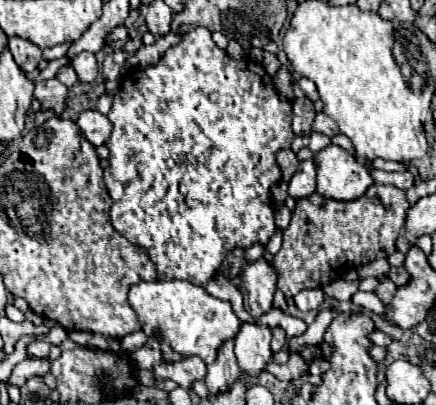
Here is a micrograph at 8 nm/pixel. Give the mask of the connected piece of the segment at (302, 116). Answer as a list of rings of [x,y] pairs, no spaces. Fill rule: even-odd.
[[[295,98],[291,102],[291,106],[293,106],[293,132],[295,134],[309,134],[313,118],[315,118],[313,102],[309,98]]]

